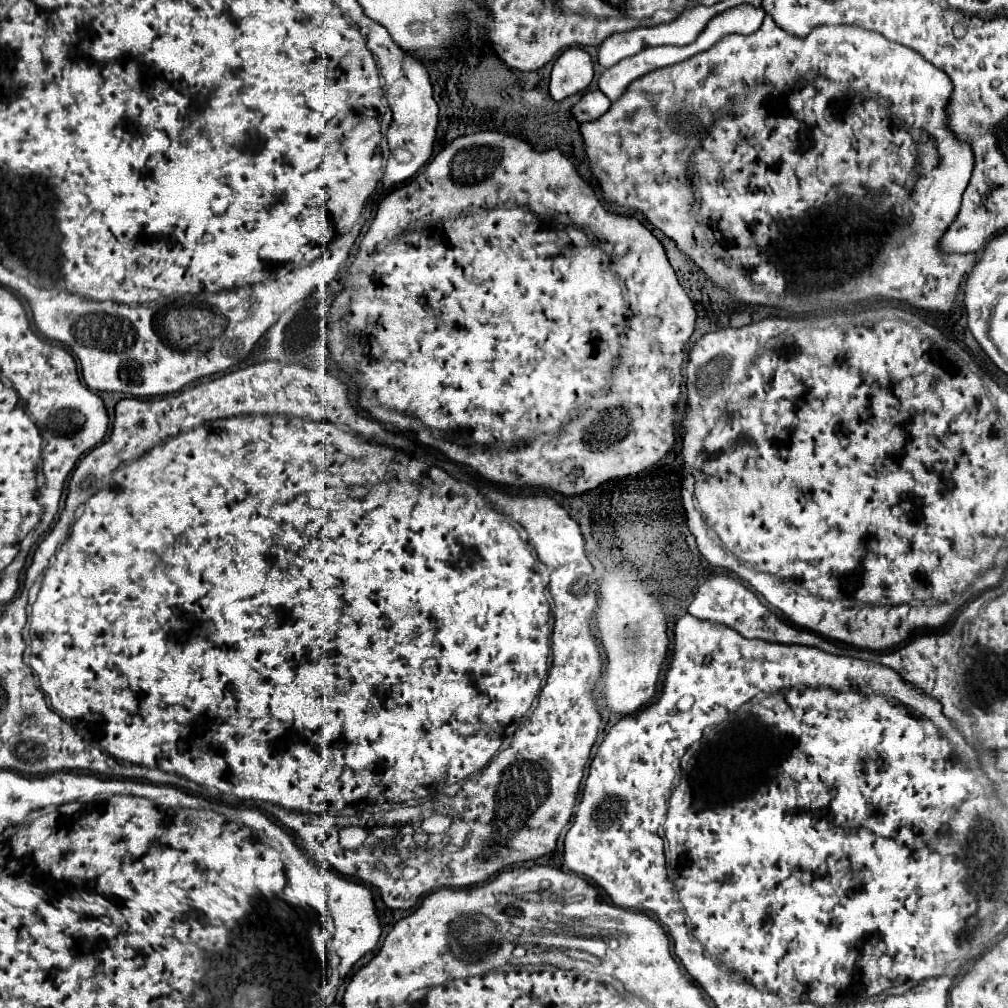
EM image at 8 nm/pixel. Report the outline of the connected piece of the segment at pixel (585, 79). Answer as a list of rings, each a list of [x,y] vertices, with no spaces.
[[[573,46],[571,50],[563,52],[553,64],[549,94],[553,100],[559,102],[567,96],[583,92],[591,84],[591,80],[593,80],[591,56],[583,48]]]

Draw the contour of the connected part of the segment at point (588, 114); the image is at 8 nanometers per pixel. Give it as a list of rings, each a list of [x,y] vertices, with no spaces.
[[[593,90],[593,92],[585,92],[585,96],[573,106],[573,116],[579,124],[583,122],[591,122],[595,118],[599,118],[601,114],[605,114],[611,106],[611,100],[601,92],[601,90]]]

